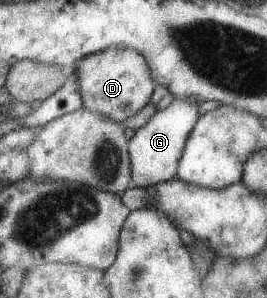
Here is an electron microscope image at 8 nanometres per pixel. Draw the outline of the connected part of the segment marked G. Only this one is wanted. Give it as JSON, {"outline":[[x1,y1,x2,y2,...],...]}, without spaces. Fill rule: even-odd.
{"outline":[[174,98,162,111,157,111,146,125,137,129,129,139,132,183,136,188,146,188,176,177,183,149,192,133,200,114,197,112,200,102,191,98]]}

